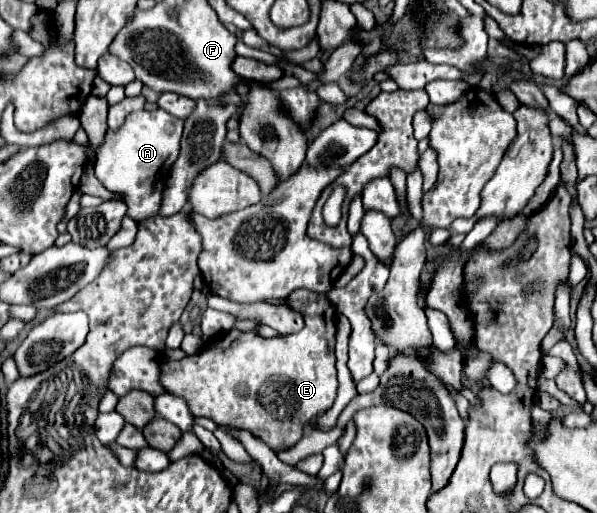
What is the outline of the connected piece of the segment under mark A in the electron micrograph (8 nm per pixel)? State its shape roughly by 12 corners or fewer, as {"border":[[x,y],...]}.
{"border":[[133,112],[95,176],[135,222],[159,212],[183,120]]}

